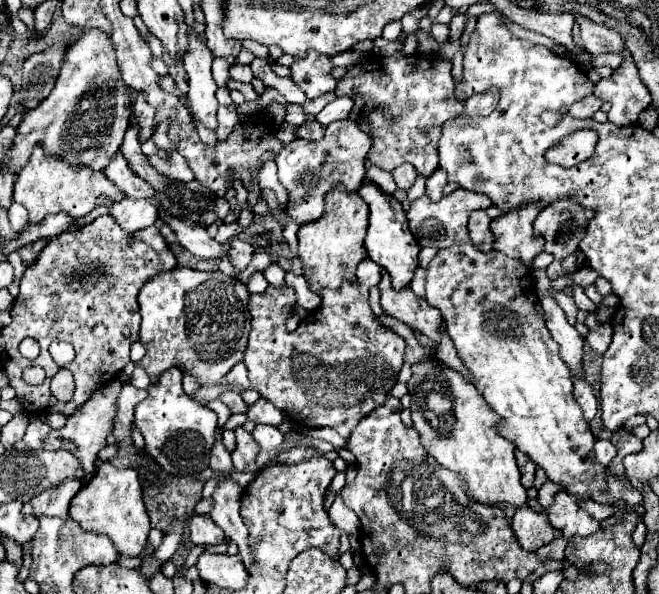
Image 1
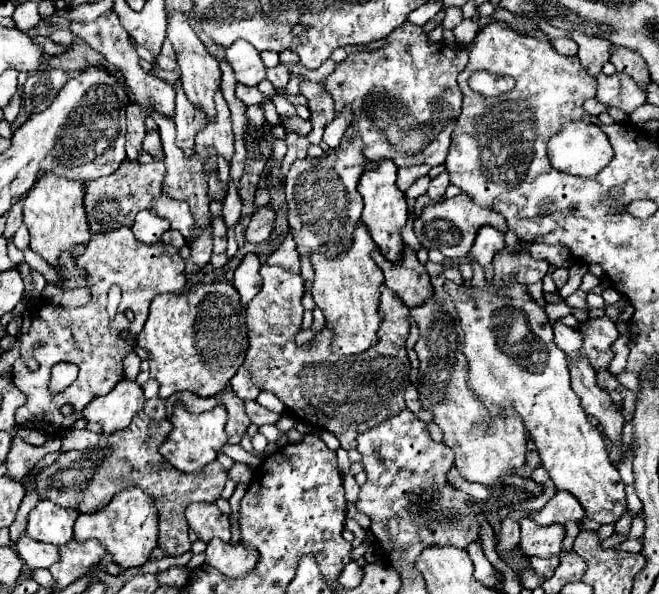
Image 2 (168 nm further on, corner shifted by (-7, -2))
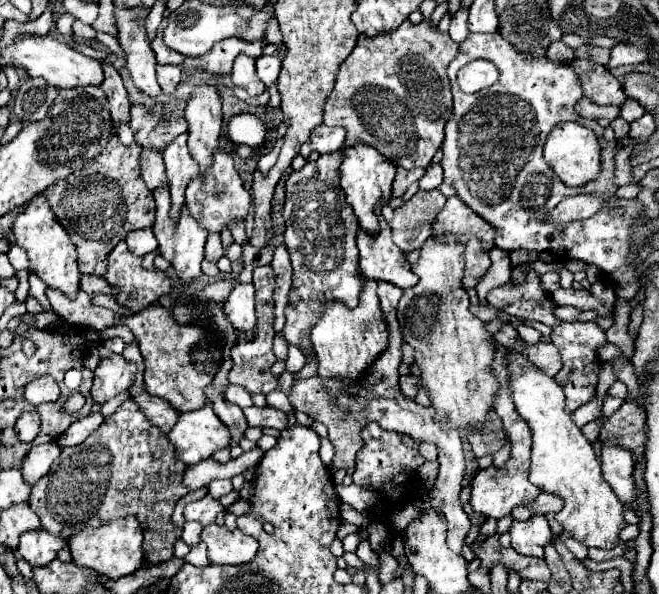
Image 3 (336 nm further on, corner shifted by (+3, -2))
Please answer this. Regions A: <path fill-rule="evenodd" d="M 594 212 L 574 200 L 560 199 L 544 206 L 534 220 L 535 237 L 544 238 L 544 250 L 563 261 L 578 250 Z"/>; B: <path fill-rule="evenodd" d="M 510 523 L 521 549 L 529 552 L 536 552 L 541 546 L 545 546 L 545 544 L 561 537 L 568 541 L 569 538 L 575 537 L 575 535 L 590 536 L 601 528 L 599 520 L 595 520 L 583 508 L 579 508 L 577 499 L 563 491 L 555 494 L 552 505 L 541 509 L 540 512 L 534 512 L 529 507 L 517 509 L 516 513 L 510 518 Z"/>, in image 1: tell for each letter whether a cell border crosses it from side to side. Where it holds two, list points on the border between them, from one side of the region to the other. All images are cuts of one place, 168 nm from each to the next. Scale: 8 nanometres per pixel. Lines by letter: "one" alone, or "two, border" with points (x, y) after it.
A: one
B: two, border (540, 512), (551, 524), (562, 536)

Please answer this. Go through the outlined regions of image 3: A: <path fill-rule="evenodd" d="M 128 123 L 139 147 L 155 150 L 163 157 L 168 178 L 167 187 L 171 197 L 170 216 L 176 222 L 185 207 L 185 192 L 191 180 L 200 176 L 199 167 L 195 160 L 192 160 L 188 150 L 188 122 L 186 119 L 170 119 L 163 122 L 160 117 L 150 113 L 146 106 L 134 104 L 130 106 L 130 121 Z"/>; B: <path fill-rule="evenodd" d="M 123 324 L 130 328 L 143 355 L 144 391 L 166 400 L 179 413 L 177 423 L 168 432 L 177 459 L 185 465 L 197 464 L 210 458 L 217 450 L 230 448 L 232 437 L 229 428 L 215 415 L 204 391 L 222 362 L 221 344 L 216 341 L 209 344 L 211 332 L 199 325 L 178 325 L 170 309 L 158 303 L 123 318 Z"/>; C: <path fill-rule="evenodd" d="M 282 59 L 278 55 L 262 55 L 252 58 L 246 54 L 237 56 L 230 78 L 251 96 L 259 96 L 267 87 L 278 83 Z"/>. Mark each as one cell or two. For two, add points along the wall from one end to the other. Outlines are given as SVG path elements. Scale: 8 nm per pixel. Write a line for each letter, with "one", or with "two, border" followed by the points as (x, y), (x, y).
A: two, border (187, 133), (181, 133), (176, 137), (161, 154)
B: two, border (208, 403), (198, 409), (179, 413)
C: two, border (256, 59), (255, 73), (266, 87)

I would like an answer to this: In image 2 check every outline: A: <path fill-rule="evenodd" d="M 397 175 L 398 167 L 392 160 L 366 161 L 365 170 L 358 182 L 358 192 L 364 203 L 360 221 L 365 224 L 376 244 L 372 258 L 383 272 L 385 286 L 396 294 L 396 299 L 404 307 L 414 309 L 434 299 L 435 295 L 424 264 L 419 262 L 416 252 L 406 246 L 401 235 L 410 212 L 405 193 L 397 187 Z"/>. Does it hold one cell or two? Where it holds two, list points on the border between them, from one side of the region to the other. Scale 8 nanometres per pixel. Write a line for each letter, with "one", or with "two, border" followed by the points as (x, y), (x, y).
A: two, border (377, 246), (380, 253), (392, 262), (399, 262), (401, 260), (406, 246)

